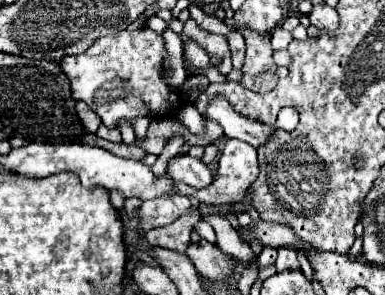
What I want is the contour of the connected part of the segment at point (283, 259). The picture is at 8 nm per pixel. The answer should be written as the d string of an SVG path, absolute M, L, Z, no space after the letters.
M282 249L282 253L278 253L278 259L276 259L276 271L286 271L286 269L300 269L298 253L290 249Z

